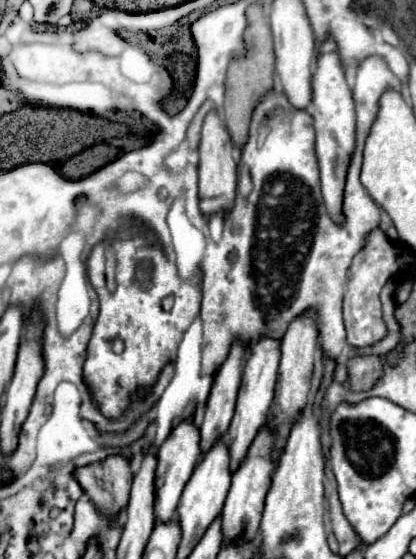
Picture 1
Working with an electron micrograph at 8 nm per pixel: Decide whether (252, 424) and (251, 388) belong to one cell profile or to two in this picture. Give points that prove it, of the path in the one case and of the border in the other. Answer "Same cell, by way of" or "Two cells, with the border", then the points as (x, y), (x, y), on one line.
Same cell, by way of (253, 406)

